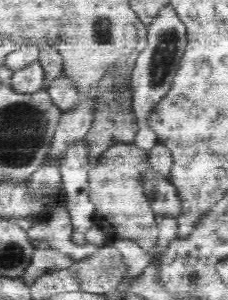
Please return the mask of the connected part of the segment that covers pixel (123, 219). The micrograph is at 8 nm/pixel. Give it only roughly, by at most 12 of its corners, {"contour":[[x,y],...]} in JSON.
{"contour":[[120,144],[89,173],[96,223],[156,245],[140,184],[149,151]]}

